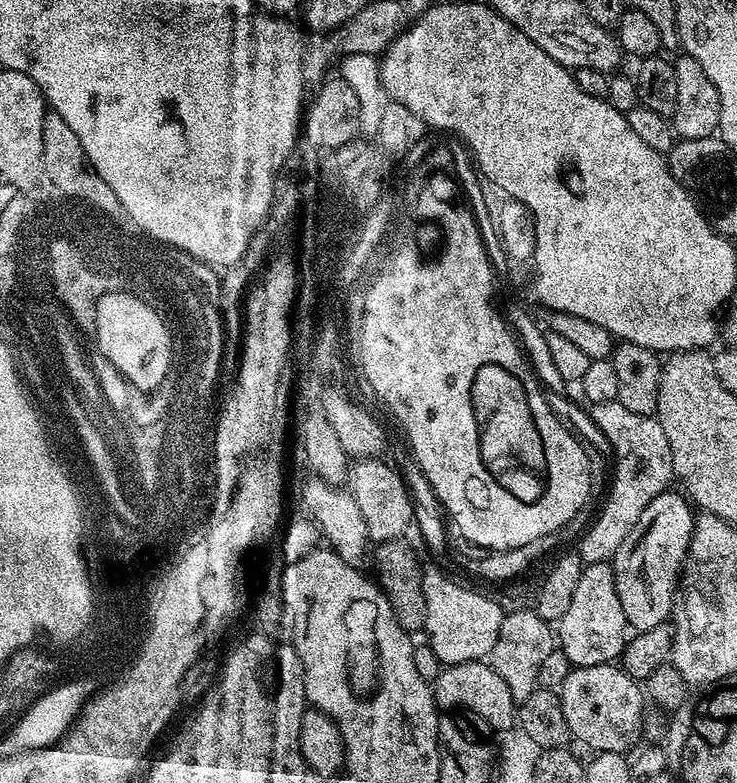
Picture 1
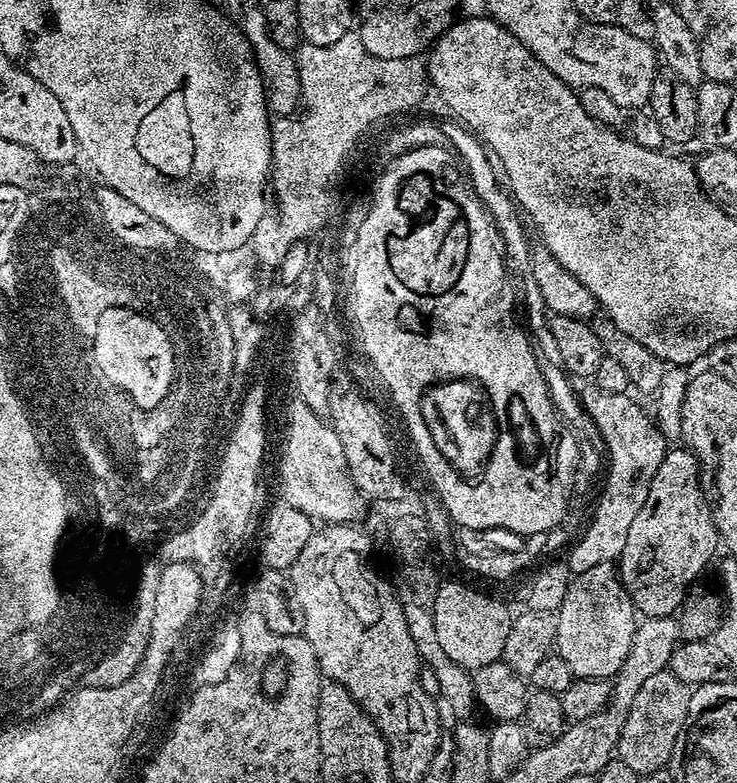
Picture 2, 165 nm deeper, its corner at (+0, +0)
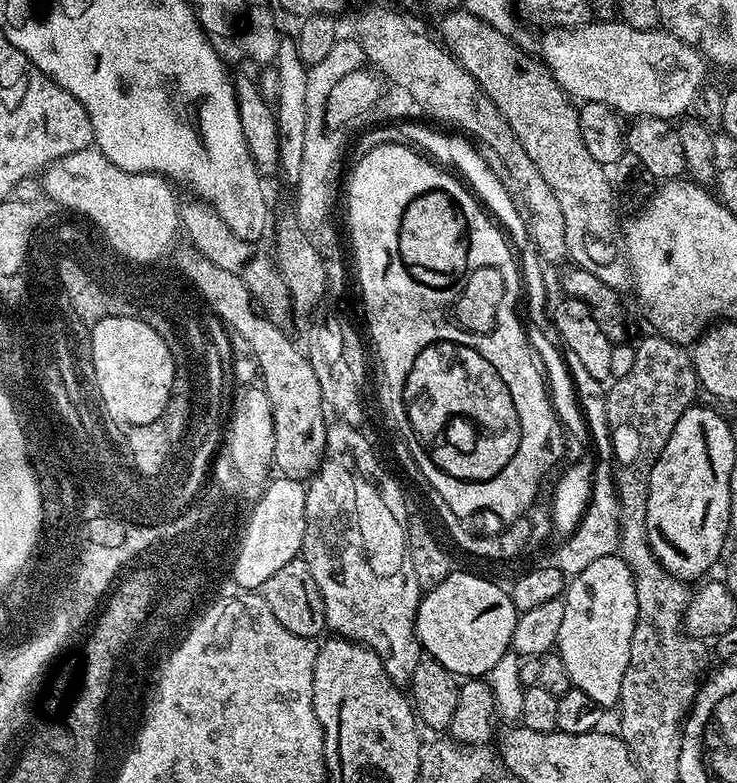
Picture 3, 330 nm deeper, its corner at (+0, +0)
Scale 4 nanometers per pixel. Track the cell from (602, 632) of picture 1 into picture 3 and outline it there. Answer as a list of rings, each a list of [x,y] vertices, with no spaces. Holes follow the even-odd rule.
[[[619,554],[598,558],[582,574],[571,577],[562,599],[562,630],[558,630],[556,648],[562,662],[566,662],[566,674],[570,674],[573,688],[594,698],[601,708],[611,709],[611,704],[613,707],[620,702],[622,674],[626,674],[626,662],[630,662],[630,638],[638,614],[630,566]]]

